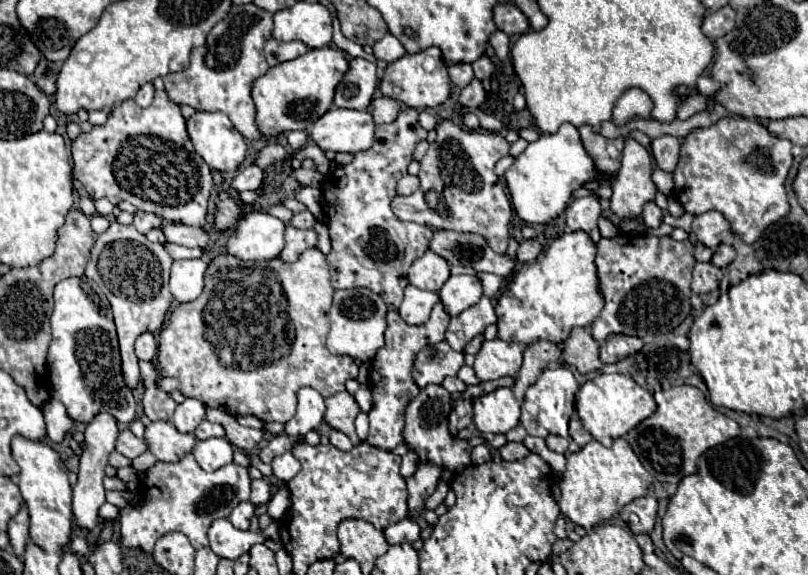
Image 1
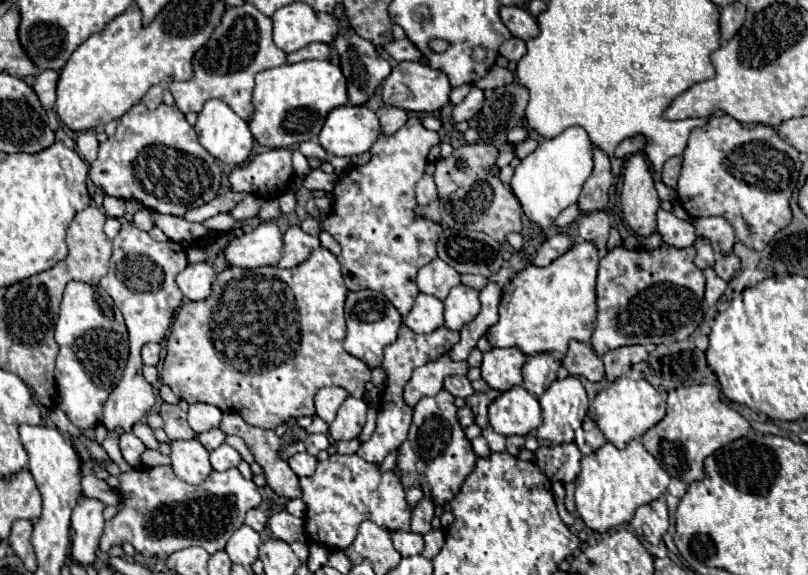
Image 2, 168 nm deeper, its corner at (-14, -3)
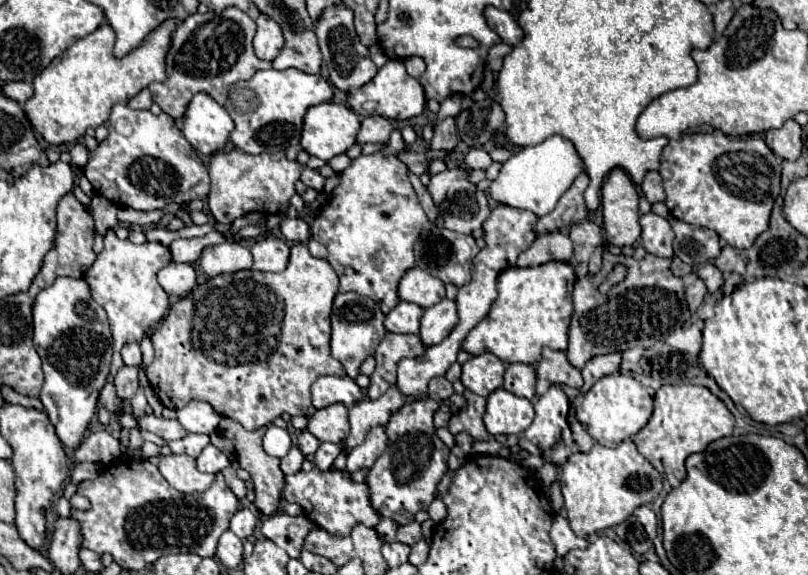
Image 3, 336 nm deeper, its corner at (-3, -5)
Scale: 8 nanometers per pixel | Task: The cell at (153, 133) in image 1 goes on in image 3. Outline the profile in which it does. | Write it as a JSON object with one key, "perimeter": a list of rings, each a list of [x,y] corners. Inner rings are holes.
{"perimeter":[[[115,105],[107,121],[107,129],[109,129],[109,137],[103,143],[99,143],[95,151],[89,153],[89,163],[85,165],[83,173],[91,181],[95,193],[107,197],[115,205],[131,207],[139,211],[163,209],[169,203],[189,201],[189,189],[207,179],[207,169],[203,161],[193,157],[189,143],[185,141],[183,133],[175,127],[173,117],[165,113],[155,117],[151,111],[135,111],[129,109],[127,105]]]}

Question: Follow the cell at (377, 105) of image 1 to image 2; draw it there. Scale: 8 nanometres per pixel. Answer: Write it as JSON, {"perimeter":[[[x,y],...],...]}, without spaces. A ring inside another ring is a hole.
{"perimeter":[[[384,105],[376,113],[378,113],[378,119],[380,119],[382,131],[386,135],[396,133],[406,123],[406,119],[408,119],[408,113],[404,109],[398,109],[398,107],[392,107],[392,105]]]}

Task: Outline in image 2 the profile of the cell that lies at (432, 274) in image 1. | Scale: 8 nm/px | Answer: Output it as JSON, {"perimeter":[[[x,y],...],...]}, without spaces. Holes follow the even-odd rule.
{"perimeter":[[[434,259],[418,271],[416,283],[422,293],[444,299],[450,289],[460,283],[460,273],[454,267],[448,267],[448,263],[444,263],[442,259]]]}

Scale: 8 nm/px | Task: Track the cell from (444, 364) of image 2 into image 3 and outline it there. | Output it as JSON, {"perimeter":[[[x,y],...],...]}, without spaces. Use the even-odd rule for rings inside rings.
{"perimeter":[[[389,387],[385,395],[381,395],[379,399],[371,401],[359,401],[349,409],[349,423],[351,423],[351,433],[349,437],[343,441],[343,451],[349,453],[353,447],[361,445],[365,441],[365,435],[369,433],[369,429],[377,427],[377,425],[385,425],[389,421],[389,417],[403,405],[407,403],[407,399],[397,391],[397,387]]]}

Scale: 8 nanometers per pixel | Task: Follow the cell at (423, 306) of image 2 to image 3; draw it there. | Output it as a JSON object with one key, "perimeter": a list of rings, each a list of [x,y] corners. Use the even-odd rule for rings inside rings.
{"perimeter":[[[401,301],[385,317],[385,329],[391,331],[391,333],[419,333],[421,315],[423,315],[423,309],[419,305]]]}

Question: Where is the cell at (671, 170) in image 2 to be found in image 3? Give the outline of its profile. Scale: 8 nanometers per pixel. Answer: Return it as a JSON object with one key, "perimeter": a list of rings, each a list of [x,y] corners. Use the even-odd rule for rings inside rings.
{"perimeter":[[[649,171],[641,183],[641,189],[647,197],[649,203],[657,203],[657,201],[665,201],[665,191],[663,191],[663,183],[661,183],[661,175],[657,171]]]}

